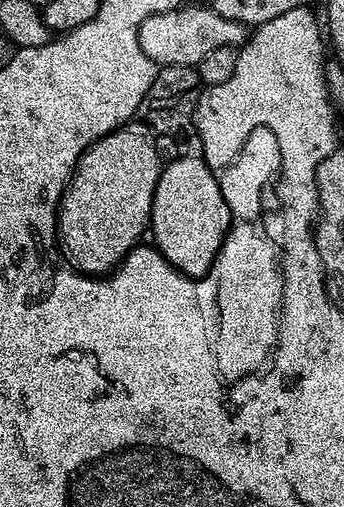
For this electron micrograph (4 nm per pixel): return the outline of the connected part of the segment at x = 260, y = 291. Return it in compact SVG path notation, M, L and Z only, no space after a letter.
M238 223L230 229L212 268L212 277L218 280L216 333L222 338L213 349L218 354L214 367L219 378L230 383L258 373L278 338L279 321L274 317L278 297L274 297L274 285L270 285L274 281L274 257L270 257L270 249L262 249L267 234L254 225Z

